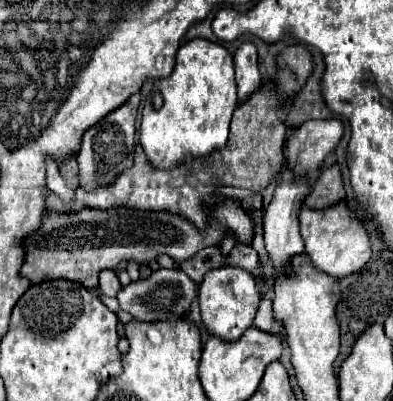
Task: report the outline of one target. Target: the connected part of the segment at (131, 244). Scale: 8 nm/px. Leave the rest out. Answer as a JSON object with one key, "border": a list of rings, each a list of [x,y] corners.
{"border":[[[210,194],[204,198],[204,204],[210,204],[204,230],[198,230],[180,214],[140,212],[134,208],[86,208],[78,214],[46,214],[38,234],[26,240],[26,262],[22,266],[22,274],[30,278],[32,284],[66,278],[92,290],[98,284],[100,270],[116,268],[128,260],[148,264],[156,258],[156,254],[168,254],[176,262],[184,262],[190,260],[200,248],[220,246],[228,232],[238,244],[252,244],[252,220],[242,208],[240,200],[232,200],[222,194]]]}

